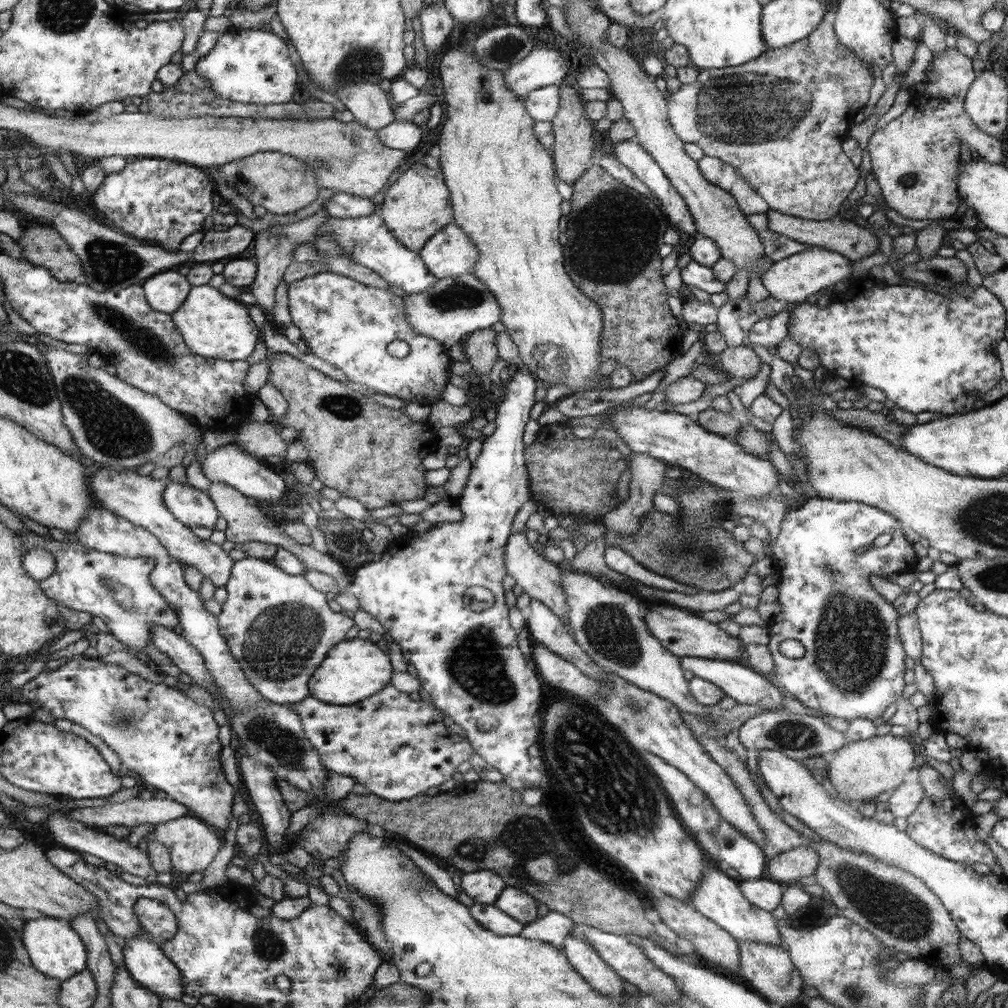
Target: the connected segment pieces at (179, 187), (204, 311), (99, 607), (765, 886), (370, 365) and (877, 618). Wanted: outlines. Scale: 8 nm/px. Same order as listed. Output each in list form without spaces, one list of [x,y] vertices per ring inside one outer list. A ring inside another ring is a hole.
[[[149,158],[149,159],[137,159],[134,162],[130,162],[120,172],[110,173],[104,177],[102,184],[92,193],[92,202],[96,206],[96,210],[99,210],[103,220],[109,220],[114,224],[116,228],[120,228],[122,232],[137,238],[138,240],[146,241],[152,245],[162,246],[168,250],[179,250],[180,244],[184,238],[192,236],[194,232],[200,232],[202,230],[202,222],[208,218],[208,214],[214,210],[214,202],[212,202],[212,194],[214,194],[214,188],[212,188],[212,182],[208,180],[206,171],[202,172],[200,167],[192,166],[190,164],[181,163],[174,160],[166,160],[161,158]]]
[[[210,285],[192,287],[186,302],[184,308],[179,308],[171,316],[192,352],[216,360],[246,360],[252,354],[260,330],[250,320],[244,304],[236,302],[236,298],[226,298],[219,289]]]
[[[19,532],[24,548],[46,548],[56,560],[56,569],[47,579],[41,580],[43,592],[56,604],[60,603],[76,611],[98,616],[107,624],[110,634],[126,645],[126,652],[145,657],[150,640],[150,623],[174,630],[178,616],[167,604],[151,582],[155,562],[150,558],[126,558],[98,552],[79,541],[60,542],[43,538],[34,532]]]
[[[772,879],[739,880],[739,886],[753,905],[765,911],[772,912],[782,903],[784,886]]]
[[[322,271],[316,275],[309,273],[304,278],[288,284],[288,304],[292,324],[300,328],[301,338],[308,343],[310,352],[342,370],[352,382],[366,384],[375,389],[376,393],[395,396],[407,404],[430,404],[442,398],[444,386],[448,384],[450,358],[440,341],[424,337],[412,330],[412,326],[408,324],[408,316],[404,316],[404,302],[400,296],[386,289],[360,284],[346,276]],[[394,338],[404,340],[410,345],[410,354],[402,360],[390,356],[386,350],[386,345]]]
[[[808,500],[802,507],[787,512],[781,524],[780,534],[778,534],[778,538],[776,538],[776,542],[774,542],[774,547],[772,547],[771,558],[773,559],[775,569],[781,576],[777,584],[777,602],[782,607],[782,611],[776,614],[768,625],[770,634],[769,641],[766,645],[776,665],[773,682],[787,694],[796,698],[796,700],[800,700],[807,708],[822,711],[830,717],[845,718],[849,721],[854,718],[874,720],[874,718],[882,716],[882,712],[884,712],[884,710],[902,694],[902,690],[904,690],[904,672],[906,672],[904,658],[906,658],[906,656],[904,656],[902,642],[896,640],[896,620],[898,620],[898,612],[890,602],[886,602],[886,600],[872,588],[872,584],[868,582],[868,576],[870,576],[870,574],[876,574],[876,577],[881,579],[891,574],[902,574],[902,572],[910,573],[912,566],[918,562],[912,544],[906,540],[906,536],[904,536],[904,532],[902,532],[900,522],[898,522],[897,518],[893,517],[891,513],[884,512],[883,509],[878,509],[868,504],[855,501]],[[880,534],[892,535],[892,542],[890,542],[888,546],[876,548],[872,542],[874,542],[874,538],[878,538]],[[860,548],[866,548],[866,550],[864,550],[862,554],[857,554],[856,550],[860,550]],[[786,639],[800,641],[800,643],[806,647],[806,654],[804,654],[802,658],[788,658],[784,656],[784,654],[780,652],[779,646],[780,641]]]

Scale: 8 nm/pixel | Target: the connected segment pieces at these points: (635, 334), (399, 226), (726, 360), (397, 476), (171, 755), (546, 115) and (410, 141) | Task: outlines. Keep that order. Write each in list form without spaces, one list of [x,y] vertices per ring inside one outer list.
[[[598,164],[588,168],[587,172],[583,176],[580,176],[577,182],[574,182],[572,188],[574,188],[574,194],[570,198],[571,211],[567,215],[568,222],[565,231],[567,234],[567,243],[564,246],[564,261],[567,272],[570,273],[571,279],[579,285],[580,291],[584,292],[584,295],[588,295],[590,299],[596,300],[596,303],[600,305],[600,311],[603,312],[603,332],[600,332],[599,335],[600,356],[604,357],[604,359],[612,358],[612,360],[617,360],[618,366],[620,367],[628,367],[632,371],[632,374],[634,374],[634,382],[644,380],[652,373],[664,368],[672,360],[672,356],[678,354],[680,344],[682,344],[682,334],[680,334],[682,328],[678,328],[678,324],[676,324],[676,320],[670,314],[670,308],[666,304],[668,294],[666,294],[666,286],[662,282],[660,256],[658,256],[658,248],[665,243],[662,242],[662,236],[664,236],[666,228],[670,225],[668,216],[649,197],[636,192],[636,189],[631,189],[628,185],[616,180],[607,169],[602,168]]]
[[[416,162],[402,173],[385,194],[382,202],[382,217],[385,224],[395,234],[400,244],[420,252],[428,240],[440,232],[446,224],[454,220],[454,206],[451,204],[451,191],[446,185],[443,172],[429,168],[423,162]]]
[[[746,345],[725,348],[716,356],[717,364],[734,378],[754,378],[760,372],[762,360]]]
[[[275,353],[272,356],[267,380],[274,385],[274,388],[280,390],[288,402],[286,413],[280,419],[270,417],[269,422],[296,430],[295,440],[300,440],[308,451],[306,463],[314,467],[315,478],[320,480],[324,487],[336,489],[345,498],[359,501],[364,511],[423,499],[426,490],[424,482],[426,468],[422,466],[422,458],[438,447],[438,442],[434,438],[434,428],[428,422],[412,421],[404,408],[390,409],[380,405],[368,395],[354,391],[346,383],[340,383],[307,366],[289,353]]]
[[[76,656],[56,670],[44,669],[24,684],[20,698],[49,711],[58,721],[72,720],[84,726],[93,736],[104,740],[122,758],[125,770],[136,772],[150,789],[166,792],[172,800],[186,805],[192,816],[206,821],[220,832],[226,830],[232,816],[232,784],[226,782],[220,764],[218,752],[222,746],[218,742],[218,724],[214,722],[214,712],[208,705],[184,696],[182,690],[148,681],[116,663],[83,656]]]
[[[548,85],[529,92],[524,99],[525,110],[536,121],[552,121],[560,108],[558,85]]]
[[[393,121],[383,130],[377,131],[380,141],[388,148],[411,152],[422,140],[421,125],[410,122]]]

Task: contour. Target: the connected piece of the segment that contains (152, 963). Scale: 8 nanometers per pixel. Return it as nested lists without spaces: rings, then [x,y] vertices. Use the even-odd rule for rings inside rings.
[[[143,897],[139,899],[135,906],[135,914],[139,918],[140,929],[139,938],[132,938],[125,941],[123,947],[124,966],[131,973],[131,976],[139,982],[144,989],[156,993],[161,1000],[181,1000],[184,994],[182,987],[182,976],[180,970],[171,962],[161,945],[163,942],[171,940],[177,933],[178,920],[175,914],[164,904],[152,898]]]

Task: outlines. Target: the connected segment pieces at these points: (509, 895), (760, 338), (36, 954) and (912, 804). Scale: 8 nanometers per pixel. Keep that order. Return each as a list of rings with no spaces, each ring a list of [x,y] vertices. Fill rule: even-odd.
[[[507,886],[499,895],[495,905],[508,913],[508,916],[512,916],[523,925],[527,925],[528,922],[534,923],[537,920],[539,903],[535,897],[530,896],[524,890]]]
[[[782,310],[774,316],[764,317],[752,325],[749,332],[749,341],[760,346],[778,346],[783,338],[788,336],[788,320],[790,310]]]
[[[38,915],[34,920],[26,920],[21,933],[32,965],[45,976],[64,982],[87,969],[87,948],[68,920]]]
[[[918,769],[912,771],[900,787],[895,788],[894,793],[887,801],[888,808],[892,811],[894,818],[909,817],[918,804],[924,798],[924,787],[918,778]]]

